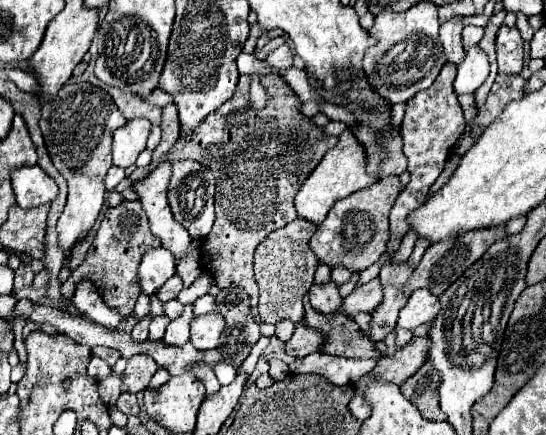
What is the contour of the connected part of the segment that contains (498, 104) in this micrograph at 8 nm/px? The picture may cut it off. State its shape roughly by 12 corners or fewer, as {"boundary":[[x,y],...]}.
{"boundary":[[498,75],[476,121],[488,127],[510,101],[524,97],[520,75]]}

